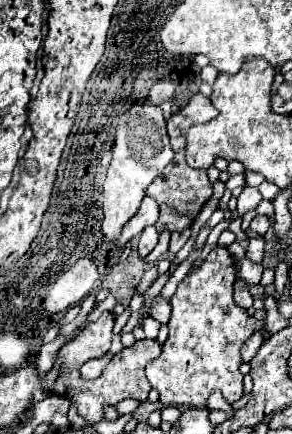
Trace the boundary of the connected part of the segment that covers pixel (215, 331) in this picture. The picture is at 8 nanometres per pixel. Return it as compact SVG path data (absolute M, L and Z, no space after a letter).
M216 247L208 259L188 273L172 297L170 335L162 345L162 355L146 365L146 377L160 391L162 405L206 407L208 395L218 389L228 403L242 397L242 375L238 371L240 347L254 331L264 331L264 321L250 317L232 299L236 263L226 249Z

